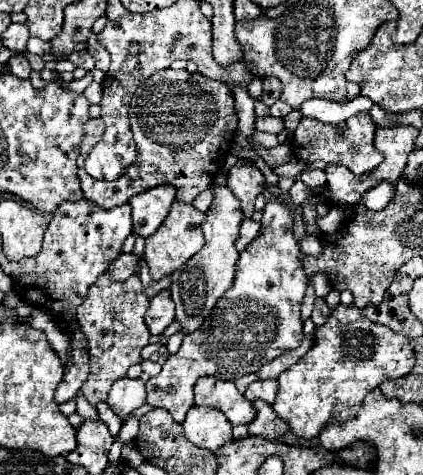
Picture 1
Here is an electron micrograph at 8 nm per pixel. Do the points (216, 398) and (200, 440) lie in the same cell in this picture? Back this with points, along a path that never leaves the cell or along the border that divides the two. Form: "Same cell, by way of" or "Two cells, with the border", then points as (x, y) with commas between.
Two cells, with the border (195, 404), (221, 411), (233, 426)

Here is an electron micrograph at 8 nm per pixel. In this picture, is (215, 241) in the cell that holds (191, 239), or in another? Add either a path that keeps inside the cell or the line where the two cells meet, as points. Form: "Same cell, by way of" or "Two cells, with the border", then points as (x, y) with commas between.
Two cells, with the border (171, 276), (176, 269), (183, 267), (188, 262), (188, 259), (191, 259), (204, 246), (205, 239), (200, 225), (204, 222), (205, 214)

